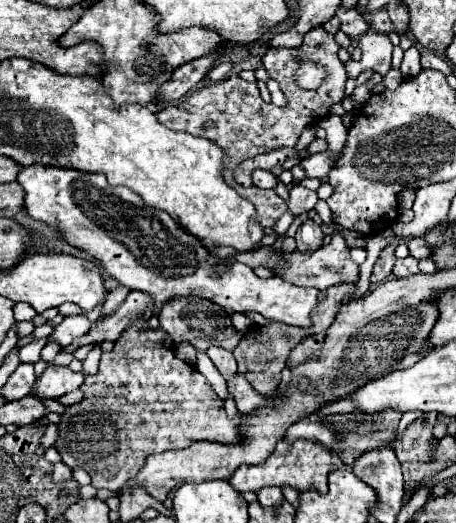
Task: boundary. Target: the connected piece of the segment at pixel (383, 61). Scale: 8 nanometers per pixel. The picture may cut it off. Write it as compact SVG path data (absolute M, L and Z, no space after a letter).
M364 33L358 41L358 47L362 49L362 59L344 63L350 77L358 77L364 69L374 69L380 75L388 73L392 43L384 33Z

